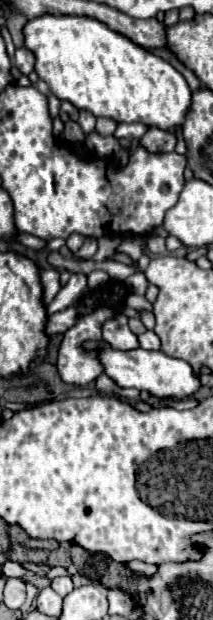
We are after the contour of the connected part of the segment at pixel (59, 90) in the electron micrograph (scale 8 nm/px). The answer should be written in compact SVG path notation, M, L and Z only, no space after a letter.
M39 16L25 26L25 46L35 54L35 72L47 82L49 90L71 102L77 110L91 112L95 118L107 116L117 124L145 124L177 132L189 110L191 90L181 72L169 62L133 44L99 20L87 16Z

